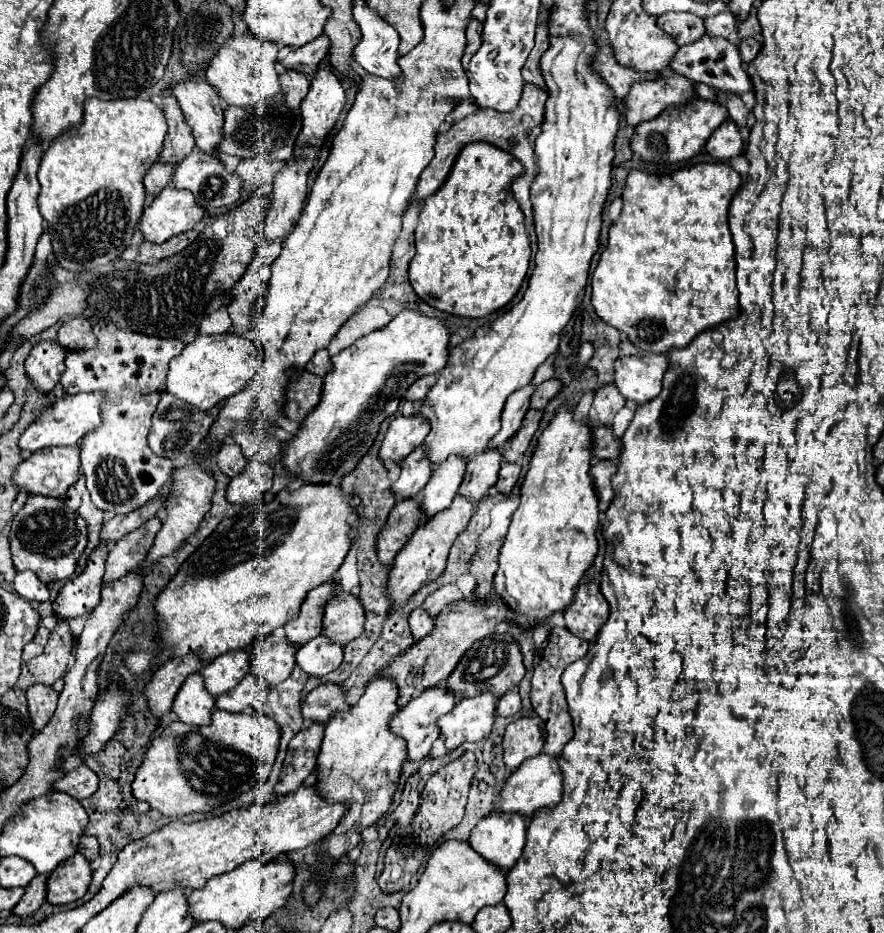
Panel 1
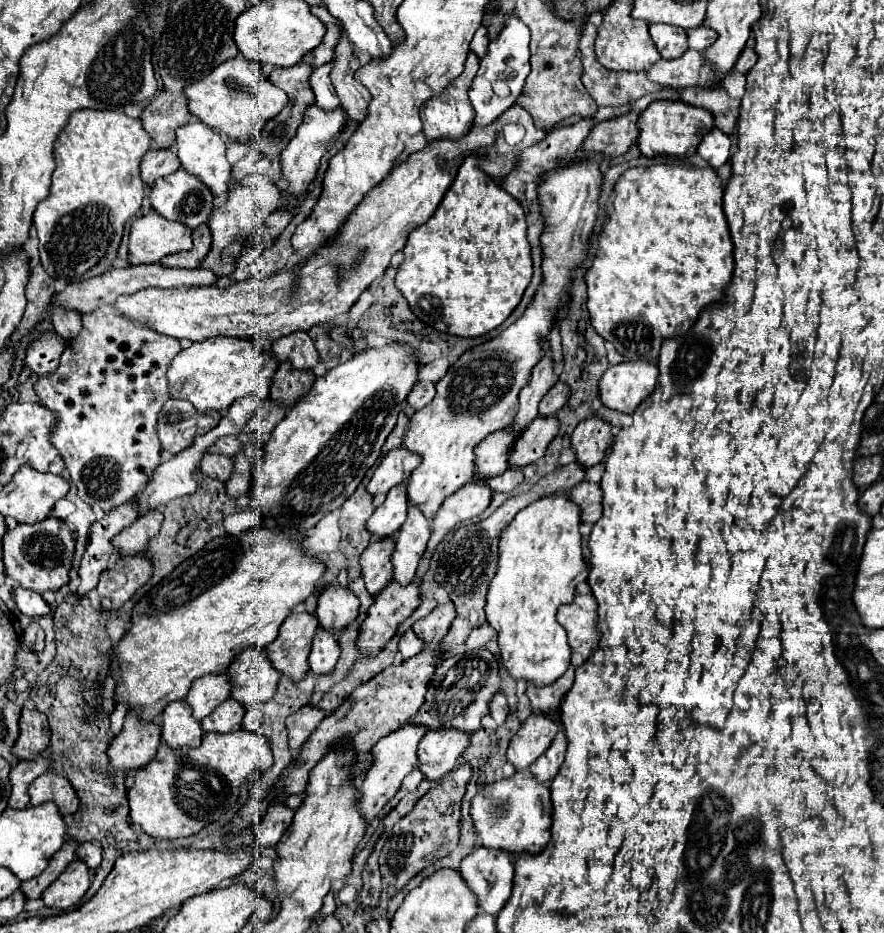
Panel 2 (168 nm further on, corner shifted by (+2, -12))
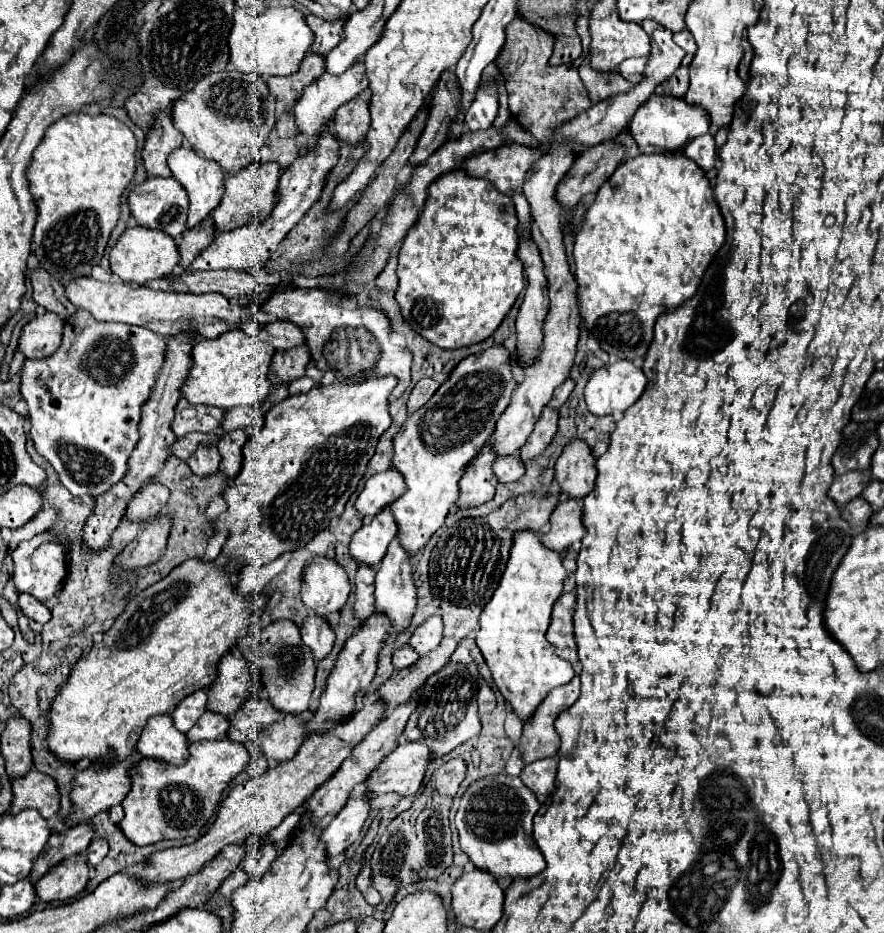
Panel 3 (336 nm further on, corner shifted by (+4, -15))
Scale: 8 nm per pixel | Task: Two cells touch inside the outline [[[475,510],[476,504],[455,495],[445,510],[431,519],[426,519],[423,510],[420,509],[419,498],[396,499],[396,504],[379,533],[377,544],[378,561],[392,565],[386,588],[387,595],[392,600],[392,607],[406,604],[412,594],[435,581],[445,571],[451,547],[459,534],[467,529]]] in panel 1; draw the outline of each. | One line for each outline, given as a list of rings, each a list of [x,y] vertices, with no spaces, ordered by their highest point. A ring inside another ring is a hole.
[[[455,495],[452,503],[445,510],[431,517],[431,519],[427,519],[425,524],[421,524],[417,528],[411,539],[397,553],[392,564],[386,588],[387,595],[392,600],[392,607],[406,604],[412,594],[435,581],[445,571],[451,547],[454,546],[459,534],[467,529],[469,520],[475,510],[476,504],[472,504],[470,500],[466,500],[462,496]]]
[[[397,498],[384,528],[379,533],[378,561],[392,565],[397,553],[403,549],[417,528],[425,522],[427,519],[424,517],[423,510],[420,509],[419,498]]]

